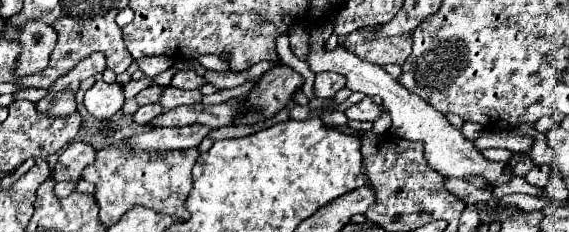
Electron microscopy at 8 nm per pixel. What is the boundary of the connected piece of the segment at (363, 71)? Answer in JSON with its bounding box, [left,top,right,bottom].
[306,22,512,186]

